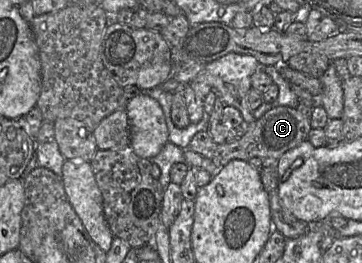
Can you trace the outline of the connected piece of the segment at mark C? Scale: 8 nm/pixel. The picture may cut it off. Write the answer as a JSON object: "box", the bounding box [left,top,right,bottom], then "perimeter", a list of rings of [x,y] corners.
{"box":[212,106,312,166],"perimeter":[[[277,106],[248,125],[248,129],[234,142],[219,144],[212,160],[219,166],[225,166],[233,159],[249,161],[253,157],[279,159],[286,151],[295,148],[308,138],[312,129],[311,122],[296,108]]]}

